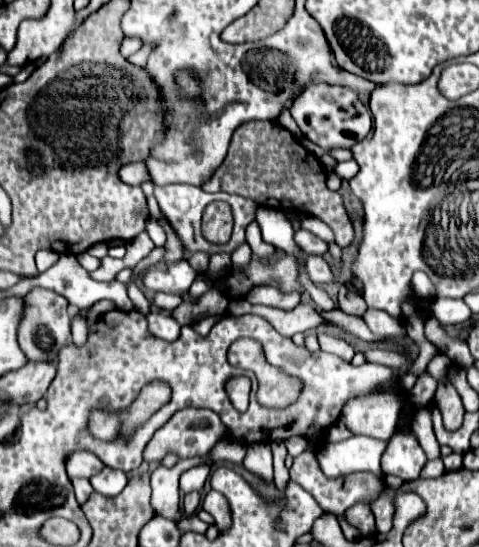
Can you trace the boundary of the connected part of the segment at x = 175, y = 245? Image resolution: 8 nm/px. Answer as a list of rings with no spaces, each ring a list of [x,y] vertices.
[[[166,230],[166,236],[168,236],[168,240],[166,240],[166,244],[164,244],[164,248],[166,248],[164,264],[168,266],[170,262],[178,262],[178,260],[182,260],[182,244],[180,244],[178,236],[174,234],[174,230]]]

